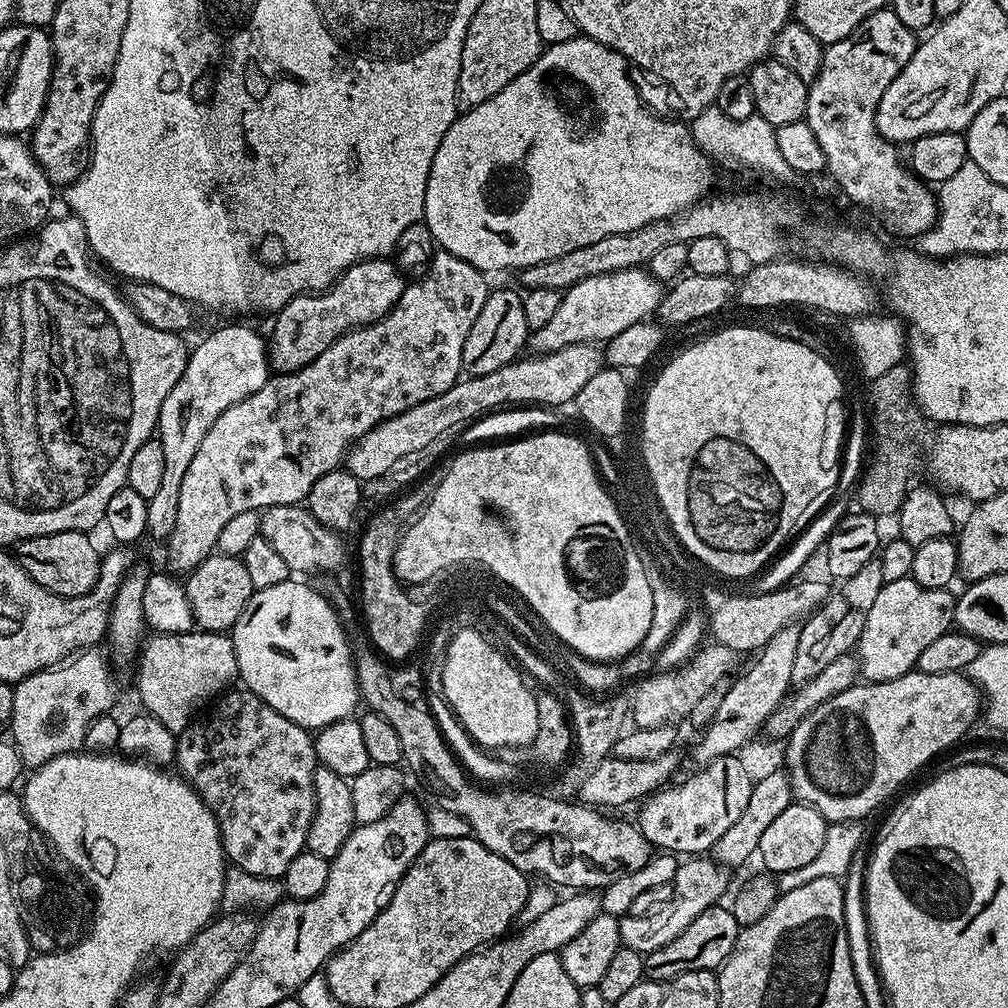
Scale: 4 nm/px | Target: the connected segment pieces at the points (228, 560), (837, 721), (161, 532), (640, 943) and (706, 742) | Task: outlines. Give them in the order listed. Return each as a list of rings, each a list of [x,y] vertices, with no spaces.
[[[219,554],[205,557],[196,568],[187,573],[183,585],[195,627],[205,632],[227,633],[231,630],[234,622],[238,622],[238,614],[246,610],[246,602],[250,602],[254,591],[243,559]]]
[[[913,670],[890,682],[851,684],[806,713],[786,737],[783,767],[792,795],[801,804],[811,804],[829,822],[863,821],[867,812],[874,811],[923,764],[930,763],[940,751],[959,745],[981,712],[982,693],[964,672],[926,674]]]
[[[228,324],[225,328],[216,328],[197,348],[193,347],[188,353],[186,370],[182,370],[182,378],[174,382],[170,394],[166,394],[166,402],[162,402],[160,416],[156,420],[158,439],[162,446],[163,473],[159,489],[154,493],[154,498],[148,502],[148,532],[151,535],[167,537],[174,526],[174,518],[178,510],[178,494],[182,488],[182,478],[186,476],[186,469],[190,466],[191,459],[206,438],[206,430],[214,426],[214,422],[223,412],[230,410],[242,398],[250,398],[270,379],[268,366],[268,345],[263,335],[259,336],[252,328],[244,324]]]
[[[684,858],[677,863],[676,873],[670,885],[672,897],[670,897],[661,908],[656,908],[653,912],[633,911],[631,914],[625,914],[619,917],[620,942],[623,947],[641,954],[658,950],[664,946],[666,942],[672,942],[682,930],[686,930],[686,926],[688,926],[698,914],[713,907],[713,905],[719,901],[716,899],[718,899],[724,891],[726,891],[725,893],[729,891],[729,869],[715,859],[704,859],[708,858]]]
[[[794,626],[777,631],[759,650],[757,660],[751,664],[747,672],[733,682],[728,692],[721,698],[712,722],[694,750],[697,765],[703,766],[718,757],[733,755],[755,737],[756,728],[758,730],[763,725],[791,689],[799,637],[799,629]]]

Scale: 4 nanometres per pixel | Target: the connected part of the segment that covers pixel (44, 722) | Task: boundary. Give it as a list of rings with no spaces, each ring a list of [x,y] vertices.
[[[80,650],[71,658],[40,672],[31,672],[27,678],[13,687],[14,710],[10,721],[12,728],[11,743],[15,744],[21,761],[25,765],[39,766],[55,756],[62,756],[66,752],[77,751],[86,738],[86,730],[97,716],[109,711],[114,692],[112,690],[112,672],[110,660],[103,651]]]

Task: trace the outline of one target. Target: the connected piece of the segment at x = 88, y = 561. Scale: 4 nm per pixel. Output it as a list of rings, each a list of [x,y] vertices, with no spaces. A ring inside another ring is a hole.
[[[55,532],[38,538],[21,540],[15,545],[14,555],[16,560],[46,590],[59,596],[81,596],[86,594],[100,576],[101,553],[96,553],[92,545],[91,535],[82,532]]]

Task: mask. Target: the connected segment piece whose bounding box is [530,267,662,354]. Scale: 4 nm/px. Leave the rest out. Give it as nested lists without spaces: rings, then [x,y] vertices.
[[[643,267],[626,268],[598,274],[572,285],[561,295],[558,311],[546,322],[546,326],[535,329],[530,336],[530,348],[533,353],[553,352],[562,346],[587,342],[607,342],[622,334],[626,326],[645,321],[657,311],[662,295],[661,281]]]

